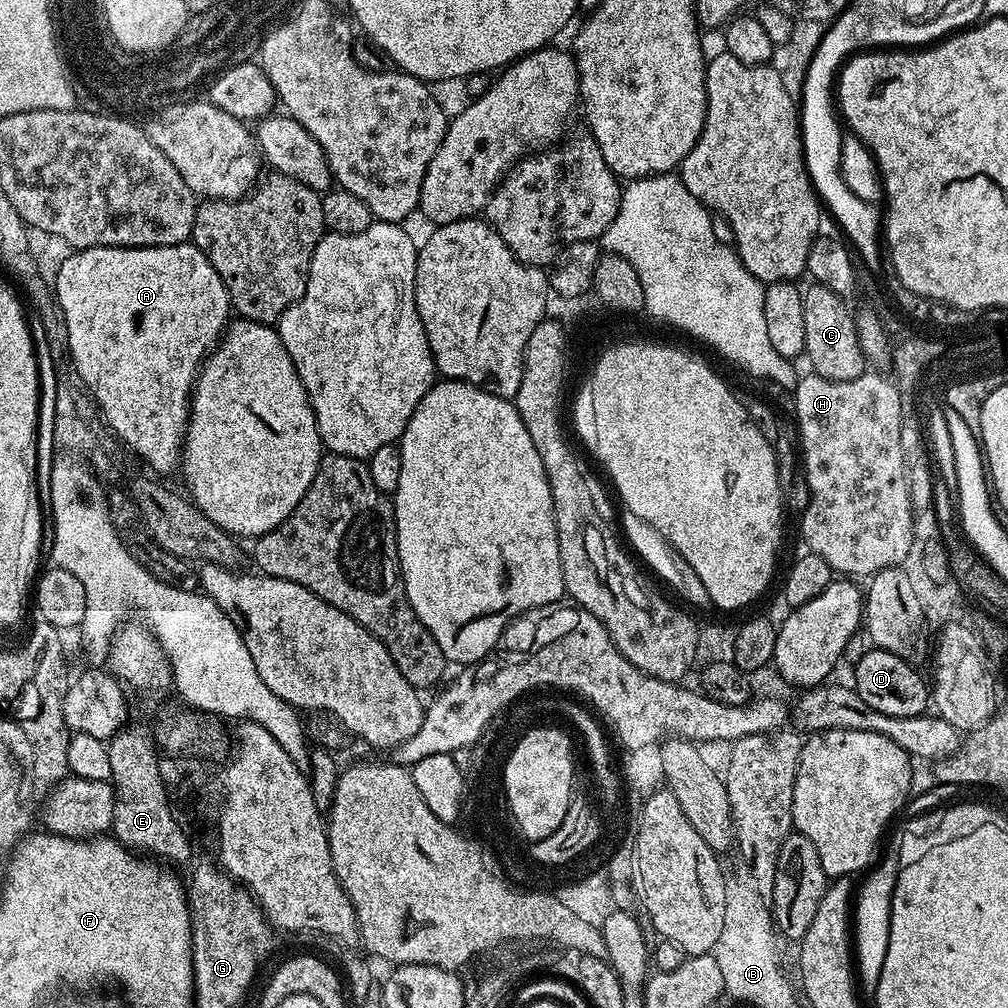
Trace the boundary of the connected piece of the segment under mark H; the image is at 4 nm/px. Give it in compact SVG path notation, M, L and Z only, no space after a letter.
M866 370L858 378L854 378L850 382L834 382L833 380L827 380L821 376L815 374L807 374L808 376L801 375L796 381L796 387L794 389L794 395L796 395L796 424L800 427L800 440L798 436L798 444L802 449L802 476L808 479L808 509L804 512L804 517L800 520L800 532L804 535L804 544L811 555L817 556L825 560L828 565L831 566L833 573L839 574L844 578L857 578L856 576L864 576L864 578L871 578L876 572L886 570L887 568L894 567L896 565L901 565L904 563L904 559L912 552L912 547L914 545L914 533L912 531L912 517L914 515L912 510L912 499L910 498L910 490L908 489L908 470L904 463L904 456L900 453L901 448L901 437L902 430L898 427L896 418L904 410L901 406L900 400L882 400L882 398L899 398L899 394L894 394L894 396L878 396L878 378L881 373L876 370Z

